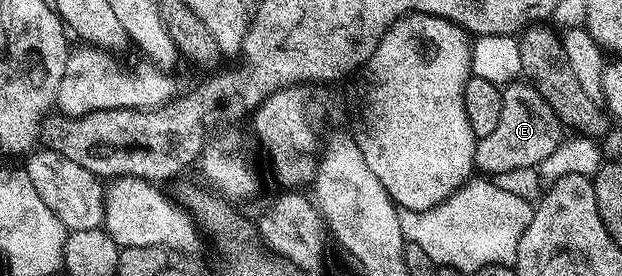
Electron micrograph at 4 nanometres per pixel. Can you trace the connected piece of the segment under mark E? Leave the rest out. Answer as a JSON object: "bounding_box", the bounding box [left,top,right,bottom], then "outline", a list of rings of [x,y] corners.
{"bounding_box":[474,81,565,177],"outline":[[[515,81],[504,86],[502,93],[501,118],[497,120],[497,129],[475,144],[474,170],[487,177],[496,177],[522,167],[538,168],[565,139],[565,127],[531,84]]]}

